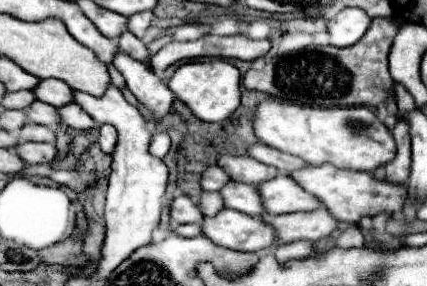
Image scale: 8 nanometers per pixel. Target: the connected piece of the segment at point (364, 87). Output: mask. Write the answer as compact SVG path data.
M377 17L373 19L367 33L359 43L339 49L339 47L319 47L311 45L289 57L271 59L261 71L249 69L245 73L245 89L263 91L267 95L301 103L309 107L343 107L343 105L369 105L377 107L387 97L393 95L393 79L387 67L387 55L397 35L397 27L403 21L399 17Z

